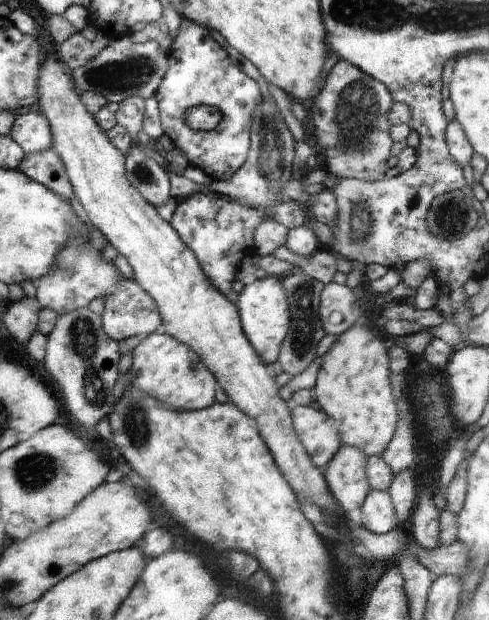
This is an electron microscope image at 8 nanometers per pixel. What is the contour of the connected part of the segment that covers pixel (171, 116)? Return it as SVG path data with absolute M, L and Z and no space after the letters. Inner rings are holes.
M182 17L177 35L169 48L168 70L163 76L154 97L156 99L163 135L168 136L174 147L186 155L189 166L202 170L213 181L227 181L246 162L249 151L251 124L255 108L263 101L259 86L250 77L247 77L237 66L232 65L228 54L214 41L208 29L196 22ZM208 106L219 110L220 124L216 129L204 132L191 129L185 121L185 114L194 107Z

